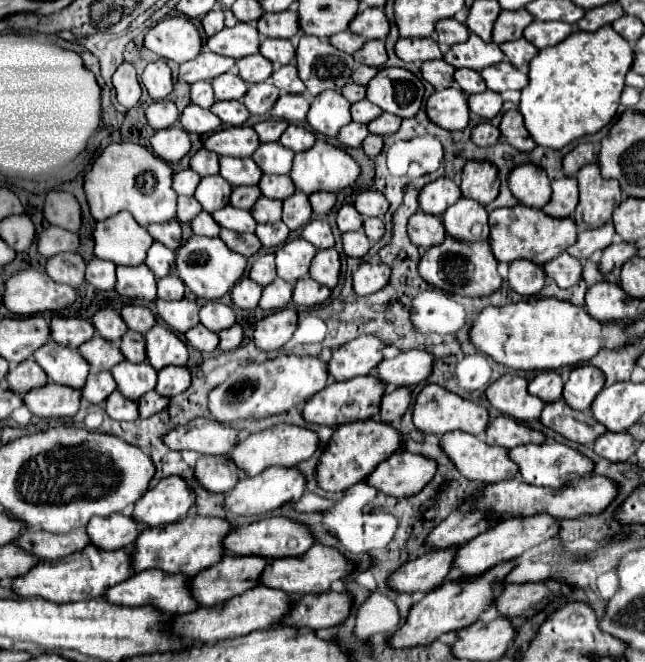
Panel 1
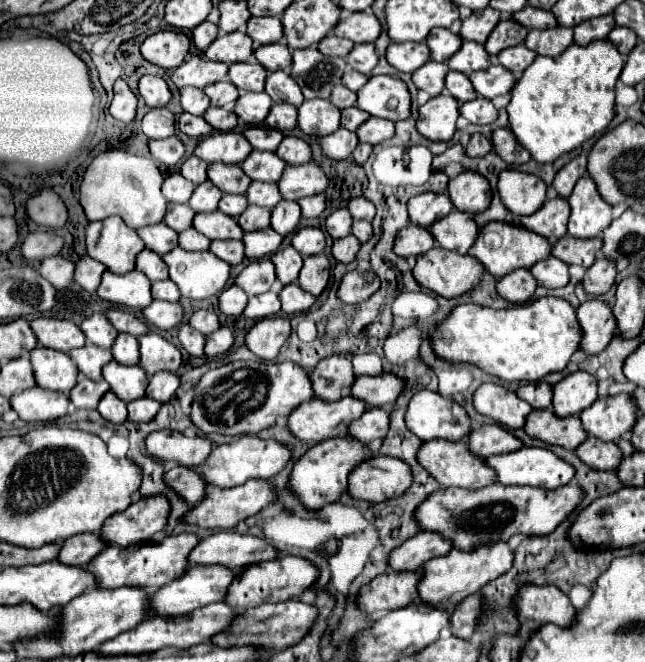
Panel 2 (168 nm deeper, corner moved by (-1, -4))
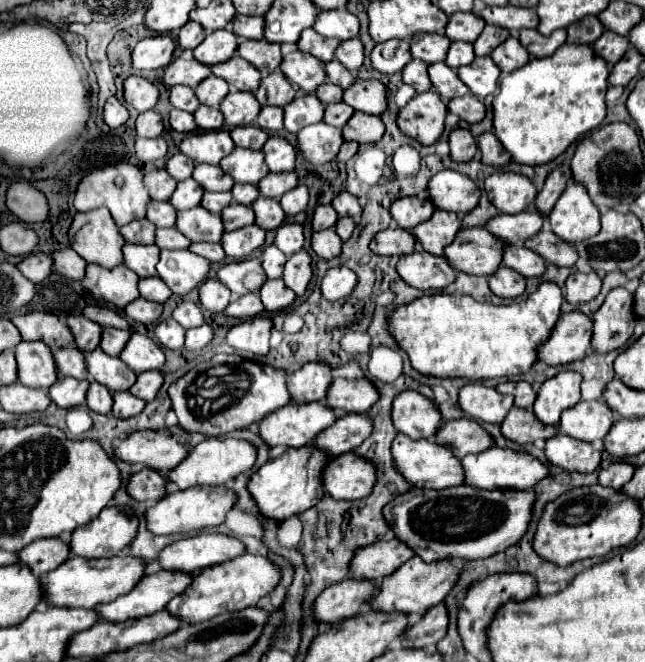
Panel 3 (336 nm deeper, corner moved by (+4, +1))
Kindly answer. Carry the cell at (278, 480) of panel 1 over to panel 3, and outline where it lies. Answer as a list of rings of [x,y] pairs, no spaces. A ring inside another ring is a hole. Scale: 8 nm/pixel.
[[[204,485],[204,487],[190,487],[186,491],[168,489],[168,493],[152,507],[146,509],[146,527],[152,535],[170,535],[170,533],[188,533],[196,529],[218,527],[224,523],[226,513],[234,505],[236,495],[226,485]]]

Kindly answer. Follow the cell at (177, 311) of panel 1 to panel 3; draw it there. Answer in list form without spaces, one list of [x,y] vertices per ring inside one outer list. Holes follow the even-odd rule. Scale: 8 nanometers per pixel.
[[[142,297],[134,299],[132,303],[128,303],[124,307],[124,315],[128,319],[134,319],[138,323],[144,323],[144,325],[150,325],[150,323],[156,323],[158,317],[162,313],[162,305],[160,303],[152,303],[152,301],[146,301]]]

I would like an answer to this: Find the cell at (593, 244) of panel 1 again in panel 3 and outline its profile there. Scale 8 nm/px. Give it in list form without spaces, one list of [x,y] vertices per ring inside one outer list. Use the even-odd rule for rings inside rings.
[[[540,231],[524,245],[532,251],[538,251],[538,255],[542,255],[548,263],[554,263],[558,267],[574,267],[574,263],[578,261],[576,249],[566,241],[558,239],[552,231]]]

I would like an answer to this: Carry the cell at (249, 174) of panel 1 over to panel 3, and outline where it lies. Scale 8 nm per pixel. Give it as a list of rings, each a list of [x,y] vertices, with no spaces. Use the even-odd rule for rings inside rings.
[[[196,165],[192,179],[204,189],[204,191],[230,191],[234,181],[220,171],[218,165]]]

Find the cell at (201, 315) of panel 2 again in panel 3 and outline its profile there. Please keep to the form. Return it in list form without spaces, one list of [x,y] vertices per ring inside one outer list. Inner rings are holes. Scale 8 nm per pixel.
[[[184,301],[180,303],[174,311],[172,317],[184,327],[184,329],[192,329],[192,327],[200,327],[204,323],[202,311],[198,309],[198,305],[194,305],[192,301]]]

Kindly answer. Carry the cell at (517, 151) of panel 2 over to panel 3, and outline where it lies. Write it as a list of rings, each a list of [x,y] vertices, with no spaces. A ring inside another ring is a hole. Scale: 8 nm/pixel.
[[[482,133],[478,137],[478,149],[482,153],[482,163],[490,165],[490,167],[506,167],[510,163],[510,155],[508,151],[504,151],[504,147],[498,143],[494,133]]]

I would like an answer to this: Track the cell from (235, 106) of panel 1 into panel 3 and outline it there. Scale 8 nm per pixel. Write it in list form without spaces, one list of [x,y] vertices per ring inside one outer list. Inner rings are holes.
[[[200,105],[194,111],[194,121],[204,131],[216,131],[216,129],[222,129],[224,127],[224,117],[222,117],[220,109],[208,107],[208,105]]]

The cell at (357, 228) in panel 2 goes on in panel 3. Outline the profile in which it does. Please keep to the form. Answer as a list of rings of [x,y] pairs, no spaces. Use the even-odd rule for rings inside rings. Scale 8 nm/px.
[[[340,217],[338,223],[336,223],[336,233],[338,233],[338,237],[340,237],[342,241],[348,241],[350,235],[352,235],[352,231],[354,231],[354,227],[356,227],[356,223],[354,223],[352,219]]]

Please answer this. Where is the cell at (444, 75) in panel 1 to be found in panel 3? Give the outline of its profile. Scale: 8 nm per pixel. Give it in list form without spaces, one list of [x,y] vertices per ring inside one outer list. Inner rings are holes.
[[[418,59],[416,61],[410,61],[404,69],[402,69],[402,81],[412,85],[416,89],[416,93],[424,93],[424,91],[430,91],[432,83],[428,79],[428,65],[420,63]]]

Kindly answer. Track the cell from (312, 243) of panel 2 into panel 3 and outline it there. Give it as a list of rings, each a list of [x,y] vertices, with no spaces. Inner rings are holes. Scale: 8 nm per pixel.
[[[286,223],[286,225],[282,225],[282,227],[276,231],[274,245],[276,245],[282,253],[286,253],[286,255],[292,255],[292,253],[300,251],[302,245],[304,245],[302,225],[298,225],[298,223]]]

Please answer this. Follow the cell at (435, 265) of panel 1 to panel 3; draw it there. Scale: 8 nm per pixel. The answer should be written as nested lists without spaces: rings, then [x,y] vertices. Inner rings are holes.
[[[414,251],[402,255],[396,263],[396,271],[410,287],[416,289],[444,289],[456,279],[456,271],[448,265],[448,259],[428,255],[426,251]]]

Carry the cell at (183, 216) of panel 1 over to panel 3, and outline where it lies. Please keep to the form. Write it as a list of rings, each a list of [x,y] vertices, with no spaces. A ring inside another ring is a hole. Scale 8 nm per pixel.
[[[150,201],[146,219],[150,223],[156,223],[156,227],[174,227],[176,209],[168,201]]]

